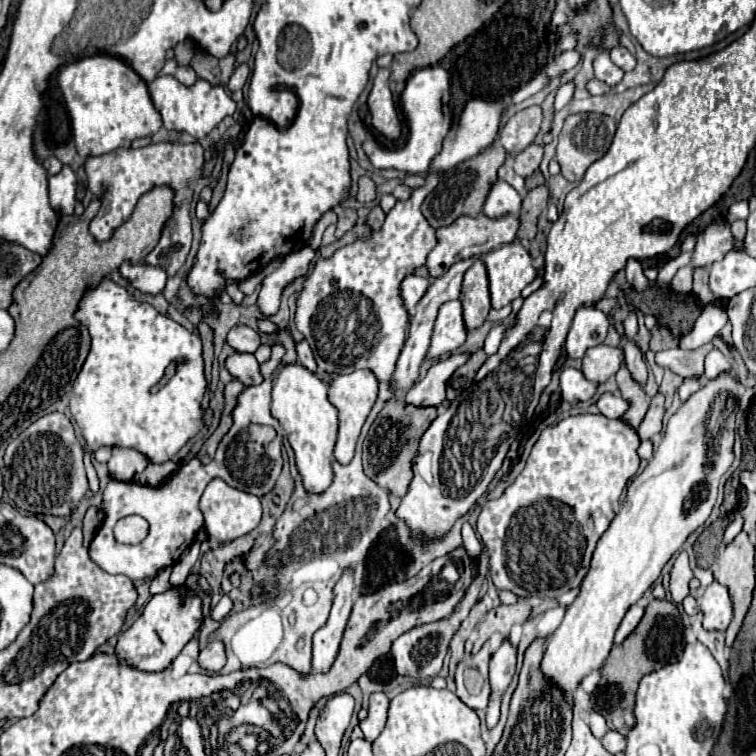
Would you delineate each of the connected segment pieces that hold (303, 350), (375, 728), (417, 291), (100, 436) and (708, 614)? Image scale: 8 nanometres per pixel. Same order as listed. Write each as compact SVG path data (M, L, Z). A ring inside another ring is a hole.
M301 340L301 342L297 342L297 358L299 358L299 362L307 368L307 370L311 370L311 372L315 372L317 370L317 364L315 364L315 360L313 360L313 352L311 352L311 348L309 348L309 344L307 344L307 340Z
M381 692L371 694L367 718L359 722L367 742L373 742L381 734L381 730L385 726L385 720L387 720L387 708L389 708L389 698L385 694L381 694Z
M415 274L407 276L407 278L401 282L401 286L399 286L399 296L401 296L401 300L403 300L403 308L407 308L409 314L413 314L415 304L423 298L427 286L429 286L429 280L427 280L427 278L419 278L419 276L415 276Z
M103 278L95 290L89 290L89 294L85 294L79 310L75 312L75 318L91 334L91 352L75 380L71 396L71 414L81 428L87 446L91 450L97 450L99 446L123 446L139 450L149 458L149 462L167 462L201 426L201 398L205 394L207 382L203 376L199 336L187 332L181 324L159 314L151 304L133 300L125 288L119 288L109 278ZM175 358L187 358L187 362L177 368L167 384L159 386L165 376L165 368Z
M719 582L709 584L697 602L703 612L703 628L725 632L733 614L729 592L725 590L725 586L721 586Z

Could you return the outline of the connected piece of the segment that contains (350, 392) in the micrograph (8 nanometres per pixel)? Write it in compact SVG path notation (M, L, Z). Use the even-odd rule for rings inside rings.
M355 370L353 374L337 376L329 386L329 402L339 412L339 432L337 432L337 444L335 444L333 456L343 466L353 460L353 452L355 452L355 444L357 444L361 426L363 426L363 422L365 422L367 414L371 412L375 398L377 398L377 384L379 382L371 370Z

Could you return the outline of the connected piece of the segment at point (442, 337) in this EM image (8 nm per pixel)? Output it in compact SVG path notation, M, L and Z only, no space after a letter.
M459 300L445 302L435 322L427 358L439 358L441 354L459 348L465 342L465 336L467 336L467 330L461 316L461 302Z

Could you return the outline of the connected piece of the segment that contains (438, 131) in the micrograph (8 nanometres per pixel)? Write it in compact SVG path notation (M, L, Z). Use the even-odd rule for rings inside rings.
M441 66L419 68L409 76L407 86L401 94L401 106L403 106L403 114L405 114L407 130L409 130L407 140L403 146L391 148L391 150L379 146L373 138L367 140L363 144L363 150L375 168L395 168L407 174L425 174L431 170L433 158L441 152L441 144L451 128L451 110L447 106L447 98L443 106L445 86L447 86L447 98L449 98L449 74Z

